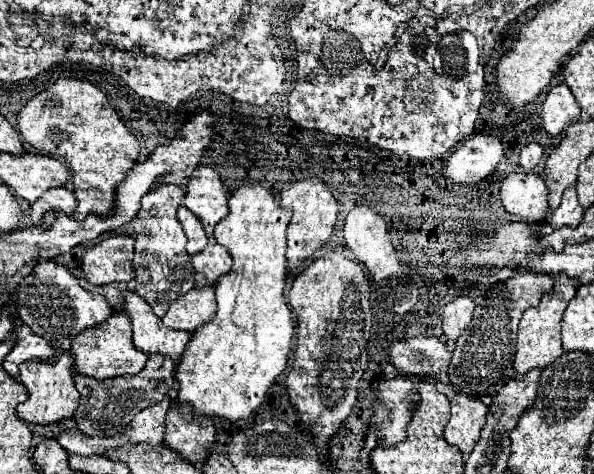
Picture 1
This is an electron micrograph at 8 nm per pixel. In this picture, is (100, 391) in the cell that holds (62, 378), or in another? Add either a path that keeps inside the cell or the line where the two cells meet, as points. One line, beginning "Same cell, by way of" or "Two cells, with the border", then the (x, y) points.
Two cells, with the border (73, 417), (77, 411), (80, 398), (79, 391), (75, 388), (73, 382), (72, 371), (74, 369)

